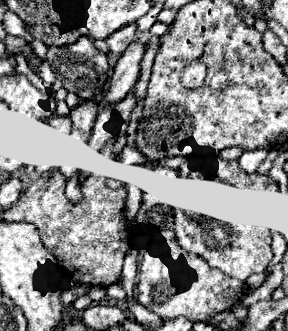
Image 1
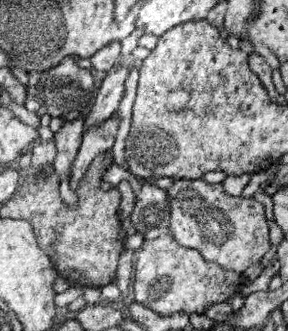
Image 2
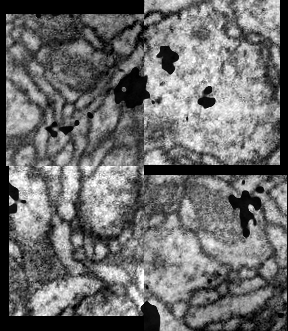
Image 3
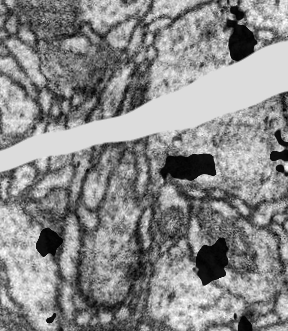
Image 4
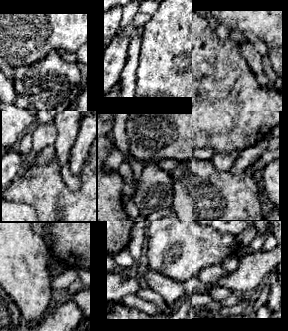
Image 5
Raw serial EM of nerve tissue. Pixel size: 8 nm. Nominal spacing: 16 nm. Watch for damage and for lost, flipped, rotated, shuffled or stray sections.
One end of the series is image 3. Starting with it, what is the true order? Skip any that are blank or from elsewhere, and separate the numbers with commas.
3, 4, 5, 2, 1

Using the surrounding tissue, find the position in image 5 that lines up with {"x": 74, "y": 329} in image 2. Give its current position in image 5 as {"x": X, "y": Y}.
{"x": 71, "y": 313}

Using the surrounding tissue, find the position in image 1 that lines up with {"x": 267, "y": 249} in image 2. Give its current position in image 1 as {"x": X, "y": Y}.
{"x": 269, "y": 259}

